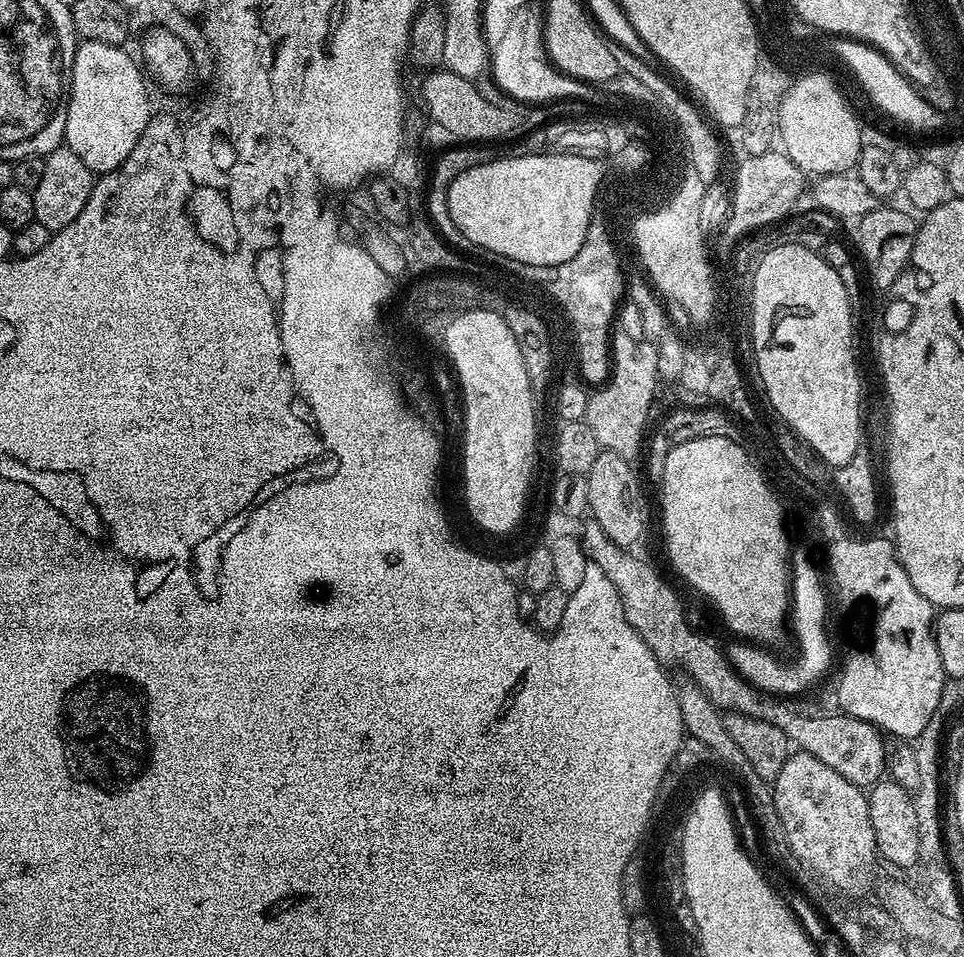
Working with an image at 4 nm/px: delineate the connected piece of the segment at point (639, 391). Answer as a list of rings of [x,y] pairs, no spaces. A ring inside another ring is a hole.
[[[619,331],[611,337],[610,375],[589,395],[583,419],[590,430],[594,430],[594,438],[598,438],[603,451],[618,454],[629,462],[635,461],[636,455],[641,455],[642,449],[638,447],[637,440],[648,407],[648,397],[651,396],[655,365],[656,359],[648,345],[625,339]]]

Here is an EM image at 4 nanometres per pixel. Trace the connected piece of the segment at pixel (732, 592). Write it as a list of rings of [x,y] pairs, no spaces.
[[[702,436],[694,437],[690,441],[682,441],[668,449],[665,460],[665,472],[662,479],[664,489],[660,492],[660,508],[664,511],[664,540],[668,543],[668,556],[672,559],[674,567],[680,571],[680,576],[692,588],[697,588],[718,611],[724,615],[724,620],[728,623],[728,628],[732,632],[737,632],[737,637],[748,642],[768,642],[780,632],[780,627],[784,624],[784,615],[790,612],[790,547],[788,548],[789,525],[780,525],[780,511],[776,504],[772,504],[772,496],[768,496],[768,488],[760,484],[760,476],[752,472],[752,464],[740,456],[742,448],[734,446],[732,441],[726,438]]]

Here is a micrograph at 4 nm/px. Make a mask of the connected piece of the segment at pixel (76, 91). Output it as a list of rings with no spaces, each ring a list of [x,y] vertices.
[[[86,40],[77,43],[72,67],[72,90],[68,94],[68,113],[64,144],[94,174],[112,172],[126,158],[130,150],[138,146],[138,138],[146,130],[154,115],[152,104],[148,101],[149,81],[136,64],[124,53],[123,47]]]

